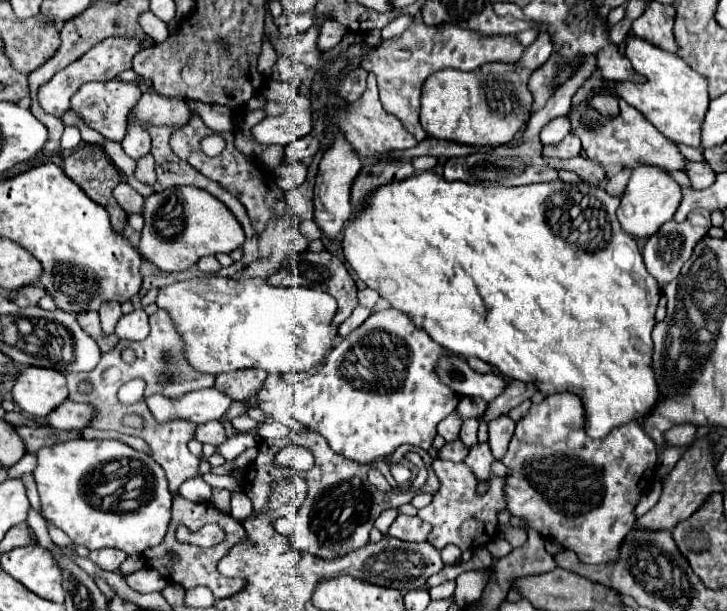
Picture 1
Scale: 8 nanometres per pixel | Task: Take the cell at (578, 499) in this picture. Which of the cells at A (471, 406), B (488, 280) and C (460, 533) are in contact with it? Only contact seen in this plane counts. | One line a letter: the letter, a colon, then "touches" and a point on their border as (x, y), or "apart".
A: apart
B: touches (585, 415)
C: touches (505, 493)

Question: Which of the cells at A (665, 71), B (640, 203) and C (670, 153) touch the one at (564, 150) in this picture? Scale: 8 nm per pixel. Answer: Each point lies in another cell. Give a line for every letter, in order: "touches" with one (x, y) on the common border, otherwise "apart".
A: apart
B: apart
C: touches (578, 138)

